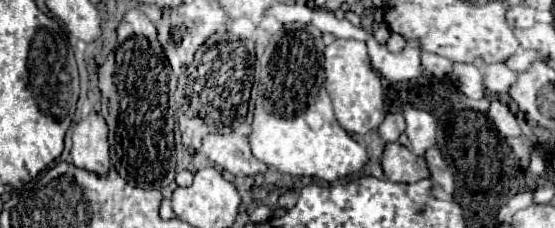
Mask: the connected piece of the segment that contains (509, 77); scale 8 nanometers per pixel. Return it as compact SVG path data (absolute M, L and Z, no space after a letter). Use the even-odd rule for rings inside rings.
M506 64L488 66L488 90L494 94L506 94L516 82L518 72L510 70Z

